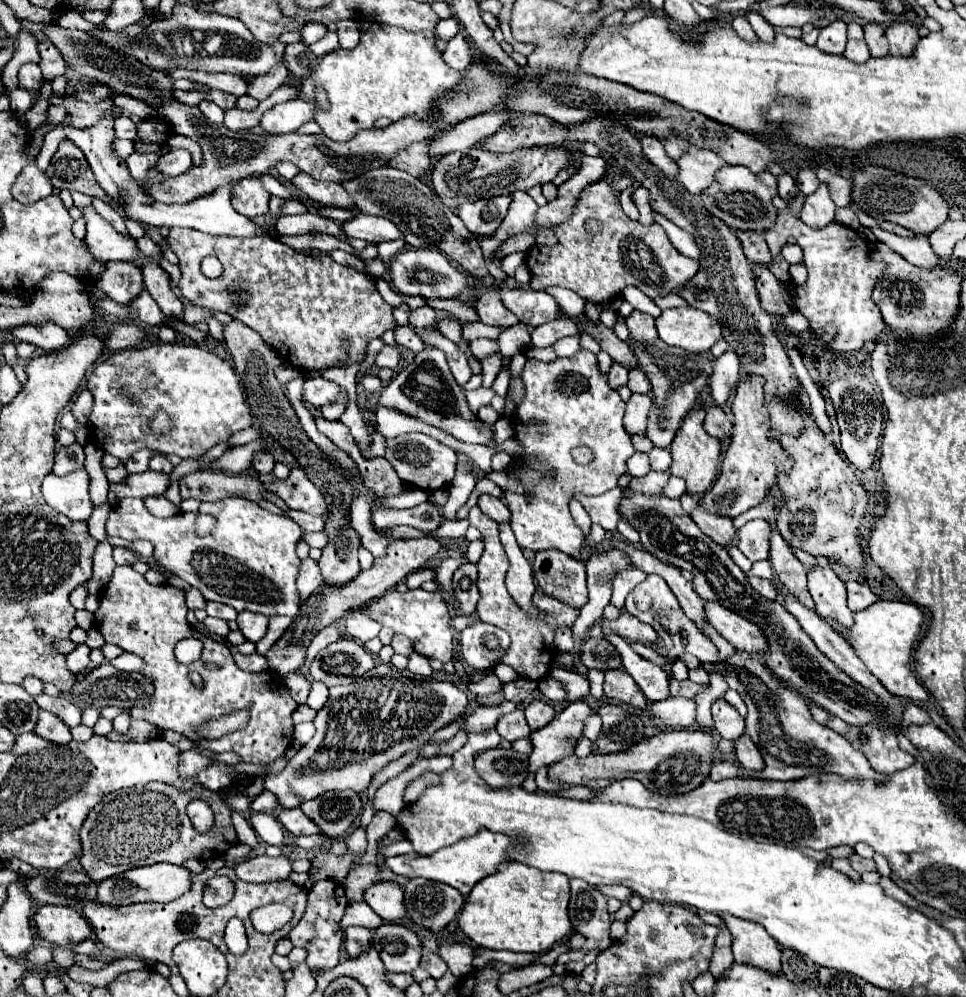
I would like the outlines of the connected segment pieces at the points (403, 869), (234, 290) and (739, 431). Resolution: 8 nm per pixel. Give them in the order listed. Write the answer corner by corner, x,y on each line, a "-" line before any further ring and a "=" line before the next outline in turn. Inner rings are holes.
482,830
478,836
466,838
462,842
456,842
454,846
448,846
446,850
438,850
430,856
418,856
418,854
406,854
406,856
392,856
386,858
386,866
400,876
406,878
428,878
428,880
436,880
436,882
444,882
454,886
460,894
464,894
464,898
470,894
470,890
474,888
476,882
480,882
482,878
496,874
498,866
504,862
510,862
508,850
510,846
514,846
514,838
508,838
506,834
494,834
490,830
=
170,228
168,244
176,252
180,260
182,280
180,290
182,294
192,300
196,306
220,310
230,314
232,318
244,322
252,330
256,330
262,340
276,348
276,352
282,358
288,358
294,368
298,370
316,370
316,368
332,368
340,362
346,362
348,366
358,364
366,356
366,344
372,338
380,338
386,330
396,328
392,306
386,304
376,290
376,284
368,278
366,272
356,272
354,268
336,264
328,254
302,254
292,250
290,246
284,246
278,242
278,238
272,236
250,236
250,238
236,238
236,236
212,236
190,228
-
204,256
218,256
218,260
224,264
224,272
220,278
210,280
200,272
200,262
-
348,338
352,342
350,352
342,350
338,346
338,340
=
746,374
736,388
732,412
734,412
734,434
722,462
722,472
714,482
714,486
702,498
704,510
712,514
722,514
728,518
736,518
738,514
758,506
766,496
766,490
770,490
770,486
776,484
778,470
790,468
792,462
782,450
776,436
800,434
802,430
802,418
798,418
792,406
786,406
780,400
772,400
768,406
764,406
762,378
756,378
750,374

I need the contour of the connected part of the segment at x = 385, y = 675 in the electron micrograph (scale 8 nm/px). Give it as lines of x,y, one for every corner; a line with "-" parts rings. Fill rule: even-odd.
378,664
374,670
356,678
350,686
330,688
330,698
324,708
316,712
314,738
302,746
302,750
288,762
288,766
278,774
264,776
264,788
276,794
278,802
284,808
296,808
306,800
318,798
328,790
352,790
364,794
370,786
370,780
376,772
388,766
392,760
398,760
408,750
420,748
430,742
436,730
458,720
468,708
468,696
452,682
438,682
428,678
410,678
394,670
392,664

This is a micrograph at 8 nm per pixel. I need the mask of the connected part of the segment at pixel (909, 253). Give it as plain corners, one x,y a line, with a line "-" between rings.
878,226
872,228
874,236
888,244
894,252
898,252
904,260
908,260
910,264
918,266
918,268
934,268
940,264
938,256
934,254
930,242
926,236
912,236
912,238
904,238
904,236
898,236
894,232
886,232

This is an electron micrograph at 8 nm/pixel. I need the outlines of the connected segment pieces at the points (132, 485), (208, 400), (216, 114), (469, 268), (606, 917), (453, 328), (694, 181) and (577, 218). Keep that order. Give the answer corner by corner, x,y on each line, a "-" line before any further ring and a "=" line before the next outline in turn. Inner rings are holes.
146,470
142,474
130,474
124,484
110,484
108,500
114,506
120,498
134,496
134,498
150,498
150,496
164,496
170,486
170,474
=
156,344
140,350
114,352
94,368
86,388
94,396
88,418
90,438
102,452
116,456
120,462
126,462
142,448
166,456
176,454
180,458
194,458
208,452
212,446
226,442
234,432
252,426
250,406
246,404
234,368
198,346
-
122,366
126,366
130,374
118,376
-
159,409
174,414
174,432
166,438
146,436
146,431
152,431
148,418
=
200,102
198,108
202,110
202,114
204,114
208,120
212,120
214,124
222,124
222,120
224,120
224,110
222,110
220,106
216,106
214,102
=
382,166
354,180
342,182
342,186
354,198
354,204
362,214
374,214
374,216
388,218
404,232
406,242
410,246
440,250
442,254
458,262
458,266
462,266
464,272
478,276
486,284
496,284
496,280
486,270
476,236
468,232
464,222
456,216
456,212
446,208
446,204
438,198
438,194
422,180
410,176
408,172
396,170
392,166
=
570,880
572,898
570,898
570,920
576,932
586,936
586,950
606,950
612,940
608,936
610,930
610,914
606,910
606,896
590,886
584,880
=
442,318
442,320
438,320
438,324
436,324
436,328
446,336
446,338
450,338
452,342
460,342
462,340
462,332
460,332
460,322
456,322
454,318
=
690,146
690,150
680,158
678,180
690,194
702,194
716,178
716,172
726,166
722,158
710,150
=
602,178
600,182
594,182
590,186
586,186
580,194
580,202
572,214
572,218
560,226
552,228
554,234
558,236
558,244
548,248
548,246
534,246
528,254
526,254
526,266
532,274
530,280
530,288
532,290
546,290
548,286
564,286
574,290
576,294
580,294
584,300
596,302
596,304
606,304
612,302
614,298
620,298
622,290
626,286
636,286
638,290
642,290
648,298
656,300
660,296
666,294
680,294
680,290
698,274
698,260
686,258
682,256
668,240
664,228
660,224
650,224
644,226
638,220
628,218
622,212
620,206
620,196
618,192
612,188
612,180
610,178
-
588,218
598,218
602,222
602,232
600,234
588,234
584,230
584,222

